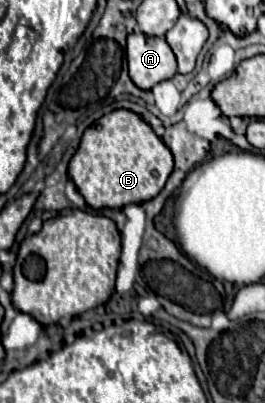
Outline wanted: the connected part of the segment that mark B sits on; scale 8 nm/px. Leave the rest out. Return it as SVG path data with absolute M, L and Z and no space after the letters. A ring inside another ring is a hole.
M112 110L84 130L78 150L70 160L68 174L92 208L122 208L158 196L174 168L172 152L154 134L152 126L132 110Z

